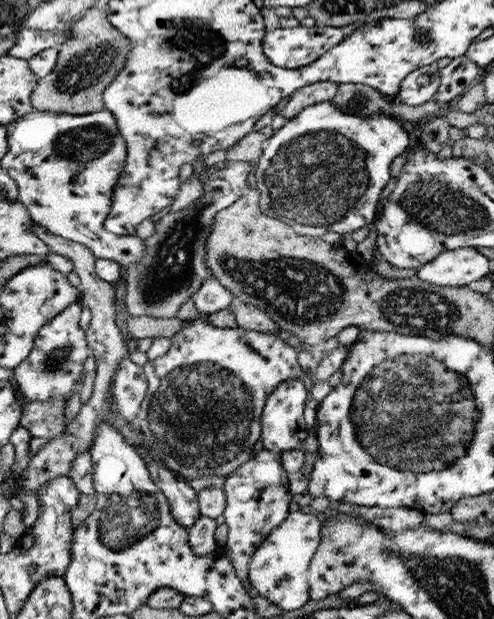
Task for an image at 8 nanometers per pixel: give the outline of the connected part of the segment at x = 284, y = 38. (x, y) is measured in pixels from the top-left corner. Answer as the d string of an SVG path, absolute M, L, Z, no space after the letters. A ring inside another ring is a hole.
M350 24L342 27L313 26L312 28L297 26L296 28L276 28L268 31L263 37L263 49L267 57L274 65L280 68L296 71L300 67L311 64L319 59L323 53L342 43L344 38L351 35L358 24Z

